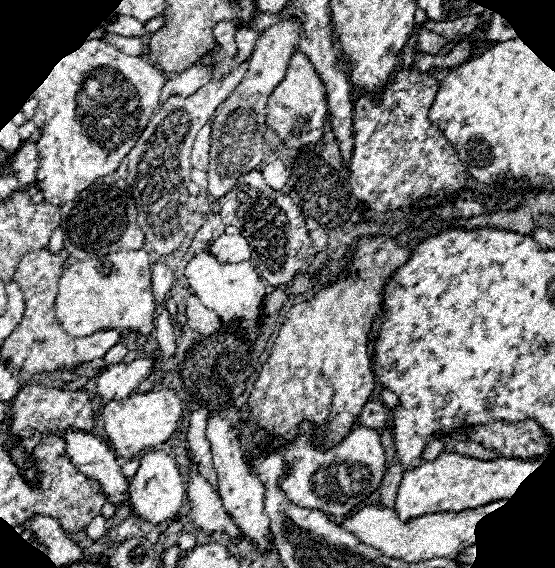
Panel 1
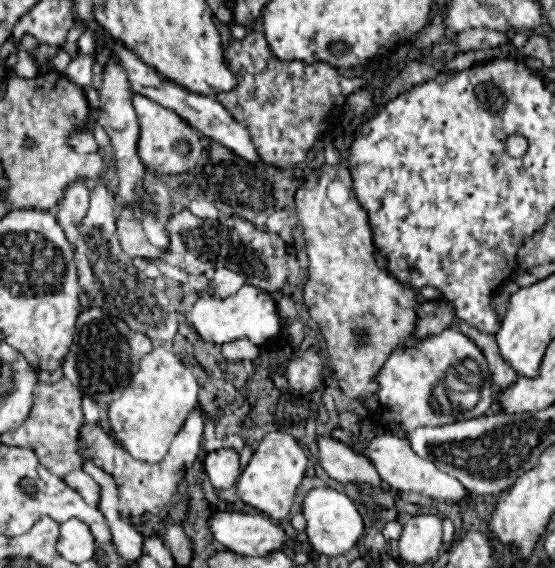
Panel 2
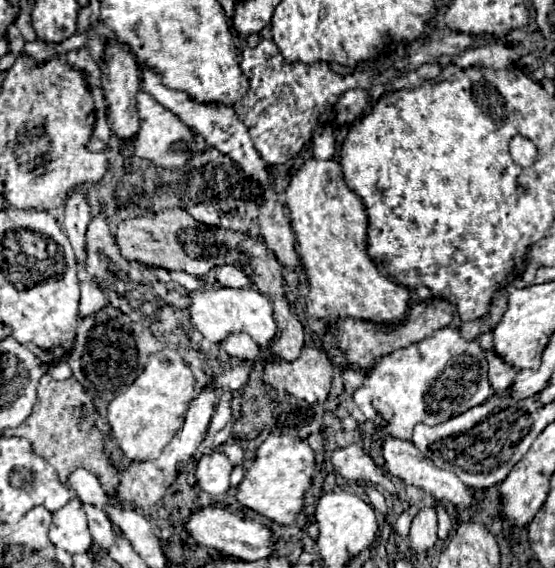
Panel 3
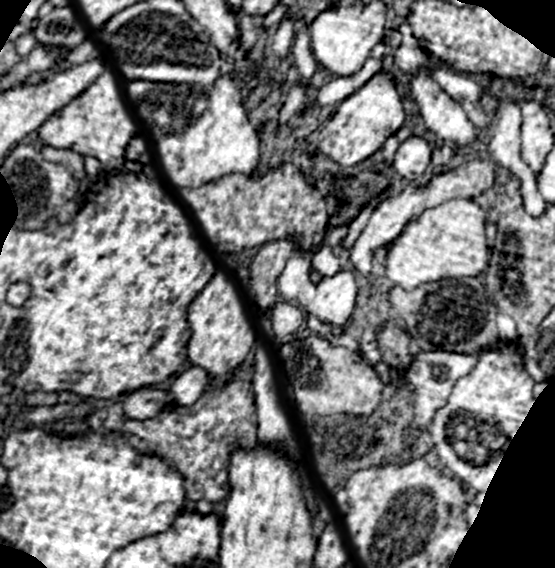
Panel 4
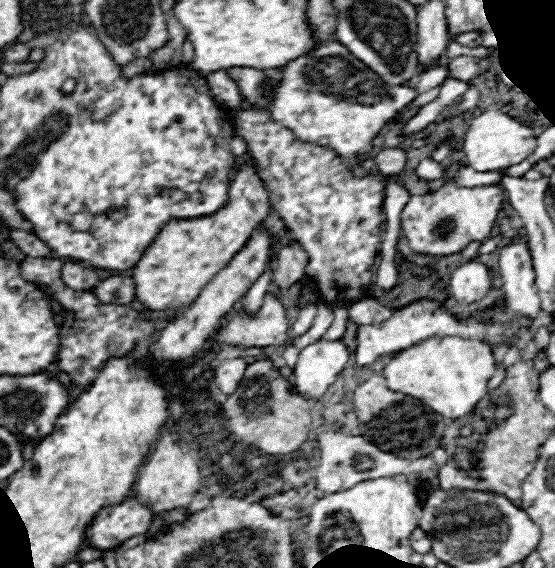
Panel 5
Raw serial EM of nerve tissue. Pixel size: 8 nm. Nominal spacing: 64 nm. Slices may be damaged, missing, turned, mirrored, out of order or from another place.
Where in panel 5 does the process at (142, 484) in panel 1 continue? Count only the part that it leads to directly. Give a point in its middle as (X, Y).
(496, 140)

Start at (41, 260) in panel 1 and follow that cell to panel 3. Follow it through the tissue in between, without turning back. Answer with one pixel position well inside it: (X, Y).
(144, 484)

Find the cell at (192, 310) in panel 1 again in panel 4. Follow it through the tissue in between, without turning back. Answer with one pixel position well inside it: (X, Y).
(323, 257)

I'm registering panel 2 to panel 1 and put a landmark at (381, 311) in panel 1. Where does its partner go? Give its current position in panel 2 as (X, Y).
(372, 234)

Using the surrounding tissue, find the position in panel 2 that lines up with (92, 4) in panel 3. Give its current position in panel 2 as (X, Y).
(89, 3)

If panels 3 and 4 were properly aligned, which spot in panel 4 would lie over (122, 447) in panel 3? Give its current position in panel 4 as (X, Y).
(481, 223)

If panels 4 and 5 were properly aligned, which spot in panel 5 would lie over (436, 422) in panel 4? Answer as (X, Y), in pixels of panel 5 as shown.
(321, 497)

